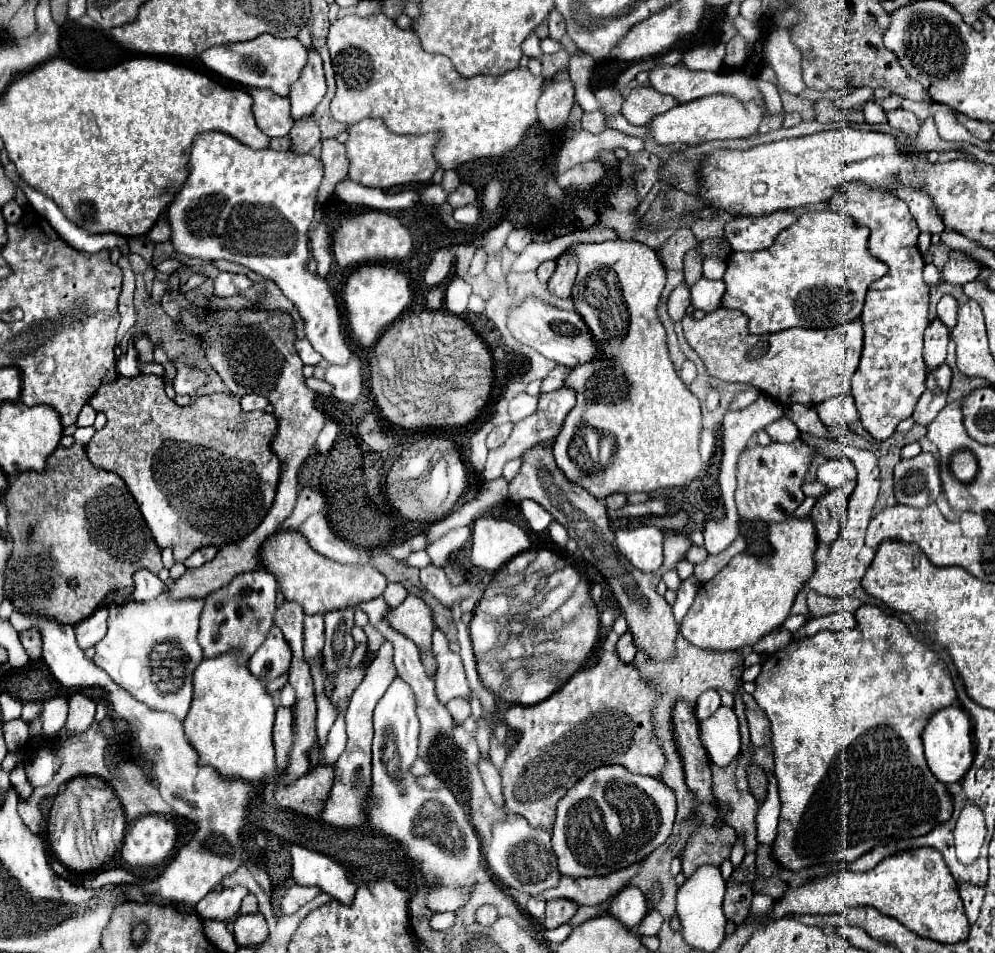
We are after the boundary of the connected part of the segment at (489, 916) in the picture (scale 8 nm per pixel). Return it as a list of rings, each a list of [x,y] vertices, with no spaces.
[[[483,905],[479,911],[477,911],[477,917],[475,917],[483,927],[491,927],[497,919],[499,919],[499,913],[493,905]]]

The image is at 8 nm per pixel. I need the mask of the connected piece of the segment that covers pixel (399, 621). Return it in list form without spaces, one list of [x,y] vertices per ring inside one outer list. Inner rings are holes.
[[[407,595],[407,599],[399,607],[389,609],[385,619],[391,627],[395,627],[395,631],[415,641],[415,645],[423,653],[421,661],[425,665],[425,671],[427,675],[431,675],[435,671],[435,657],[431,653],[431,633],[435,625],[425,601],[415,595]]]

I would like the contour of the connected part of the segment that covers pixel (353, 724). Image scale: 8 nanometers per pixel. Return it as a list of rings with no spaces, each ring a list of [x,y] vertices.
[[[385,641],[379,649],[379,653],[375,655],[373,663],[367,669],[367,675],[363,679],[363,683],[355,689],[351,703],[349,703],[349,711],[345,715],[345,725],[347,725],[347,747],[343,751],[343,755],[339,757],[337,765],[335,765],[335,773],[333,773],[333,785],[329,791],[329,797],[323,805],[321,811],[321,819],[329,825],[337,825],[337,827],[361,827],[365,821],[365,799],[369,795],[371,789],[371,741],[373,741],[373,709],[379,703],[379,699],[383,697],[383,693],[387,691],[387,687],[393,683],[393,679],[397,677],[395,665],[393,665],[393,647],[389,641]]]

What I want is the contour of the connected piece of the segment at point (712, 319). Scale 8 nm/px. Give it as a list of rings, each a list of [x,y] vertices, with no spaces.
[[[717,309],[717,313],[705,315],[701,321],[695,321],[691,315],[683,317],[683,331],[687,343],[697,351],[697,355],[707,365],[707,373],[721,381],[729,383],[751,383],[761,393],[781,403],[781,407],[791,407],[795,403],[815,407],[829,397],[843,395],[851,391],[851,377],[859,367],[863,351],[863,325],[861,319],[839,325],[835,329],[785,329],[769,335],[751,335],[747,331],[747,317],[739,311]]]

